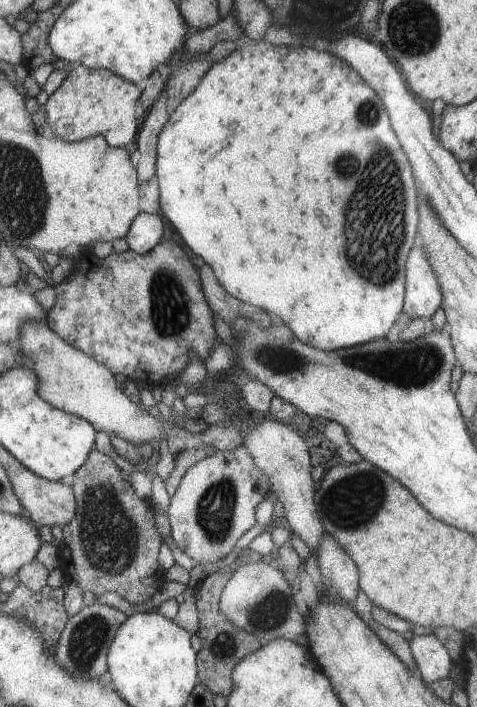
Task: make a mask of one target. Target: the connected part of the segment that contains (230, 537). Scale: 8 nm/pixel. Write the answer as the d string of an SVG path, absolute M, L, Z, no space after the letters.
M243 444L234 451L216 449L186 470L169 498L166 510L171 524L169 536L198 565L204 567L224 559L237 540L257 523L256 506L267 498L270 488L268 475L255 465Z

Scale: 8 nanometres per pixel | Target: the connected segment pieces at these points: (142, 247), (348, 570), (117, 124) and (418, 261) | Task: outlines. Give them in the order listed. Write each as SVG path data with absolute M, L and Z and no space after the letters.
M140 213L134 219L125 237L129 248L136 254L143 255L162 240L163 232L164 222L161 217L150 213Z
M324 532L320 539L316 558L330 595L338 600L353 603L359 588L357 566L328 532Z
M77 64L49 96L45 106L47 122L56 137L67 143L102 135L111 147L124 147L136 138L140 122L136 109L142 86L108 69L91 69Z
M414 246L408 258L408 274L405 280L405 303L403 306L404 314L411 319L422 317L431 318L431 316L441 307L443 301L440 283L433 266L429 261L429 254L422 246Z

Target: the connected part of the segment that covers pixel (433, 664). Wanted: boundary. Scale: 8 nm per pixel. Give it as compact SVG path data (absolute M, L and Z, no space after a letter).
M414 635L409 645L424 683L429 684L449 676L454 664L436 635Z

